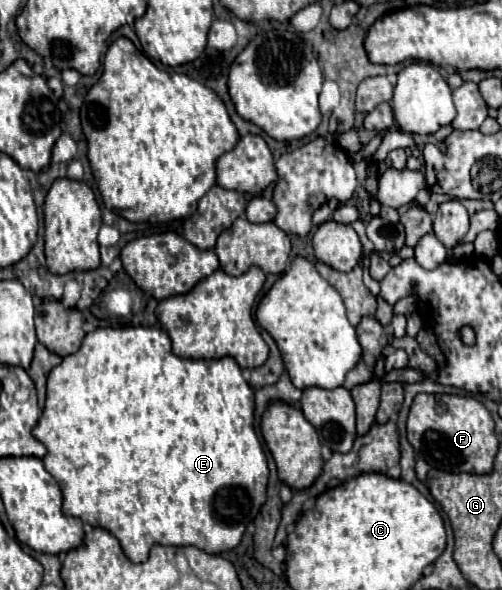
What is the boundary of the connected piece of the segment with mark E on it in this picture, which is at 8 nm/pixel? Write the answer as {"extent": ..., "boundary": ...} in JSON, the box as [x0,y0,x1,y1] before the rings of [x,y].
{"extent":[33,327,267,563],"boundary":[[[127,327],[127,329],[97,329],[87,333],[81,349],[73,355],[67,355],[61,365],[57,365],[47,377],[47,401],[45,411],[33,429],[33,435],[47,447],[47,455],[43,457],[45,469],[57,479],[63,491],[63,513],[71,517],[79,517],[81,521],[107,529],[113,533],[125,555],[133,563],[143,563],[149,559],[149,551],[153,545],[195,545],[205,553],[223,553],[239,545],[245,527],[255,519],[257,511],[265,503],[267,489],[267,457],[253,429],[253,411],[255,411],[255,395],[249,383],[241,375],[241,367],[233,357],[223,357],[217,361],[195,361],[173,355],[169,335],[159,327]]]}

